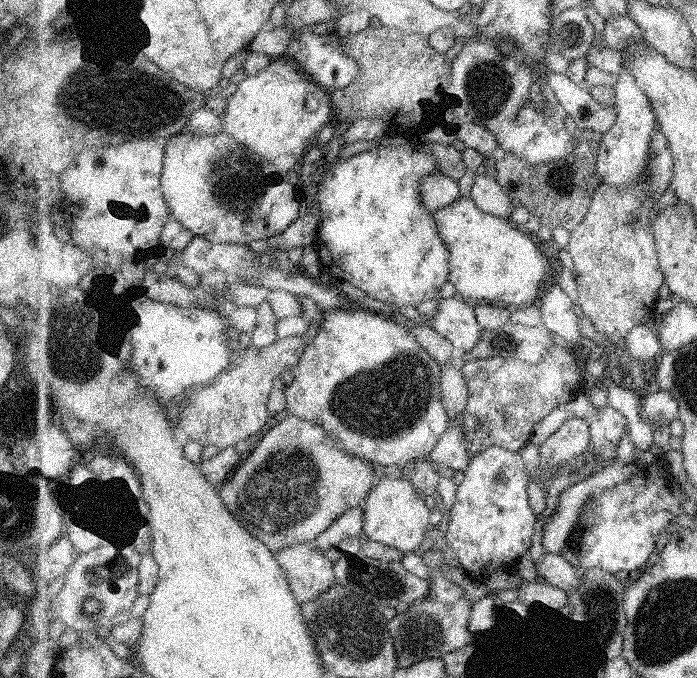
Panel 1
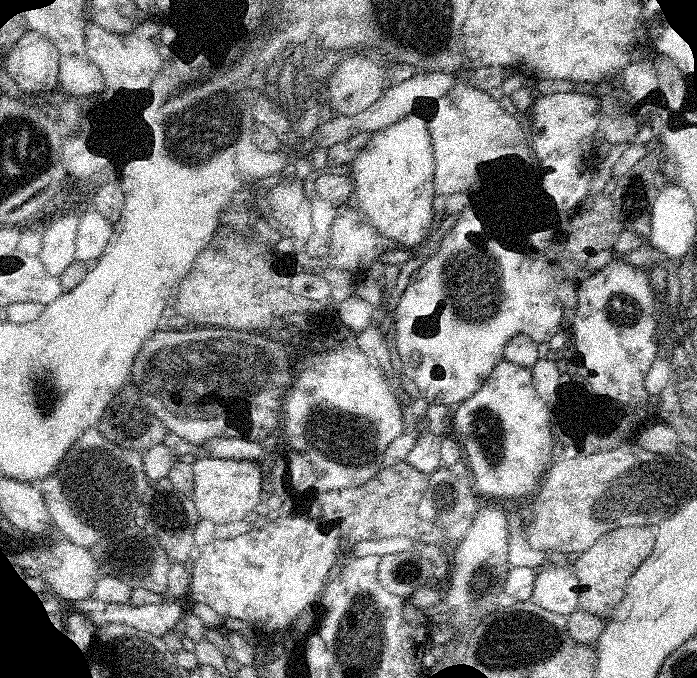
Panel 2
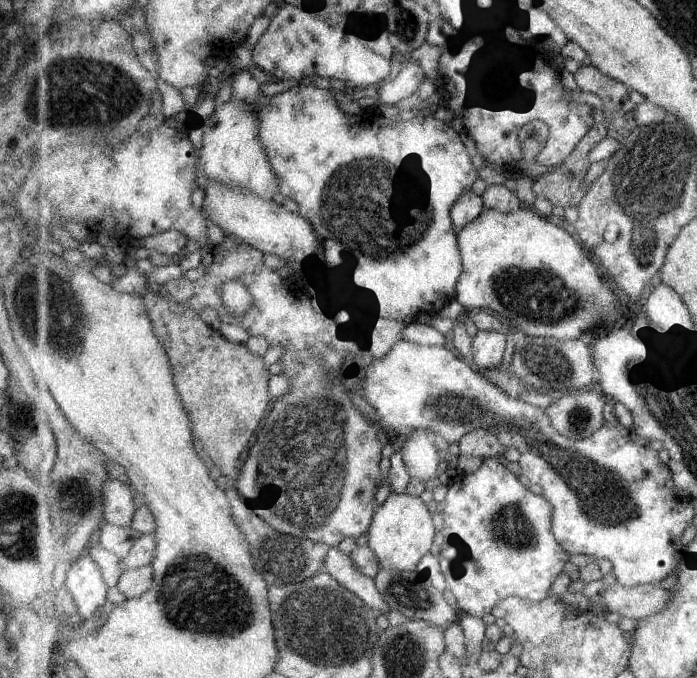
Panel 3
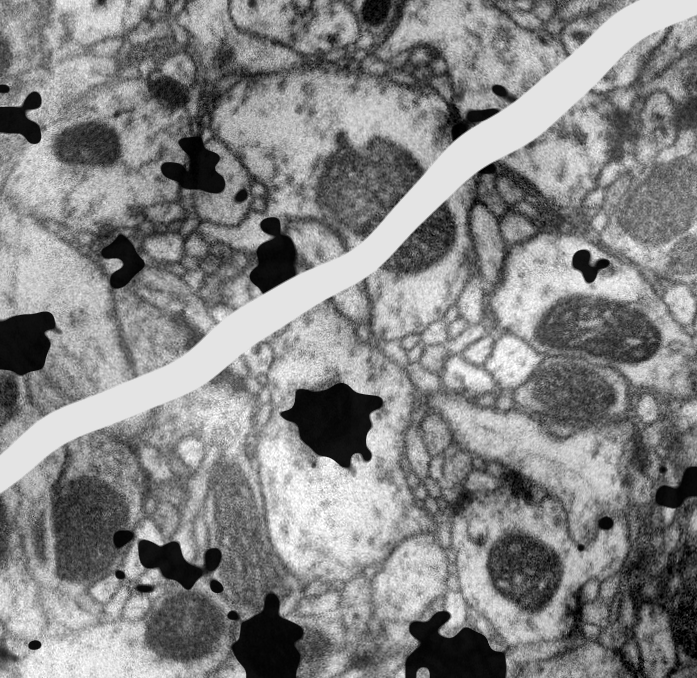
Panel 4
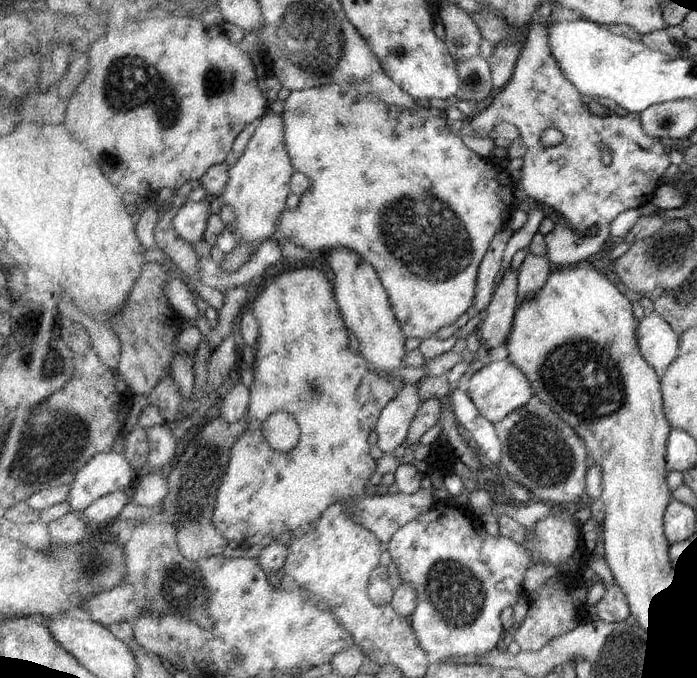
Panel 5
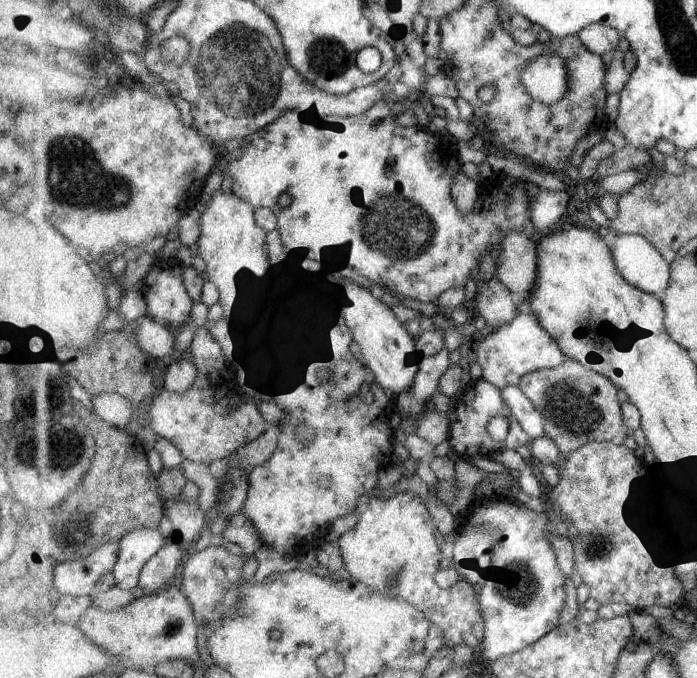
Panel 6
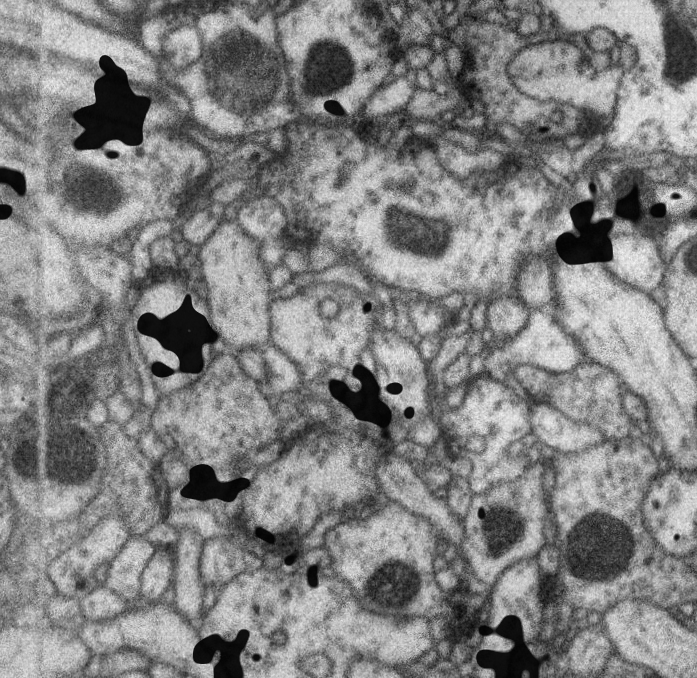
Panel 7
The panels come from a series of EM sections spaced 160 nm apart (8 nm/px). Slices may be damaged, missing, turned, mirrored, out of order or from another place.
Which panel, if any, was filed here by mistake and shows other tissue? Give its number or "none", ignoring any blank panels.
none

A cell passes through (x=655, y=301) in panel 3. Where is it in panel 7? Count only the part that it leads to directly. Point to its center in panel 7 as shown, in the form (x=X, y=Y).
(x=637, y=259)

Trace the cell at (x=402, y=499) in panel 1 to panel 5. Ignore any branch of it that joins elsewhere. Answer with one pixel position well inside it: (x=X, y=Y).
(x=336, y=558)

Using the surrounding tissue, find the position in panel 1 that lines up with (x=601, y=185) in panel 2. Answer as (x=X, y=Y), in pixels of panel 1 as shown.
(x=375, y=39)

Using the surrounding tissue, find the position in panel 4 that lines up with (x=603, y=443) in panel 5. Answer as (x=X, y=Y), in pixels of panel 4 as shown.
(x=644, y=378)

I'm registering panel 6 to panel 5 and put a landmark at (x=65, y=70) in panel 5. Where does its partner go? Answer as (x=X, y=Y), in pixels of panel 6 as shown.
(x=6, y=154)

